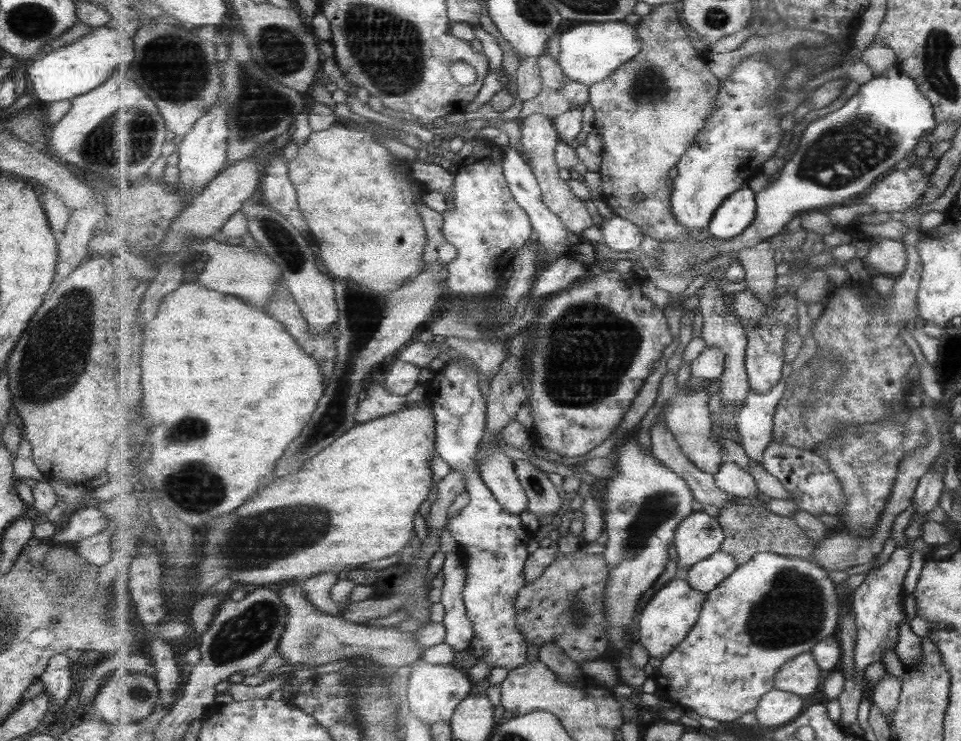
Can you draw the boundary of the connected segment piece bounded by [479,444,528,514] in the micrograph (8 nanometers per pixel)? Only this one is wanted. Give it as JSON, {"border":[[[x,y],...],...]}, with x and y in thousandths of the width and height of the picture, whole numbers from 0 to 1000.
{"border":[[[517,599],[502,615],[499,637],[505,653],[514,665],[523,686],[532,694],[542,694],[549,687],[549,669],[537,638],[535,621],[525,615]]]}

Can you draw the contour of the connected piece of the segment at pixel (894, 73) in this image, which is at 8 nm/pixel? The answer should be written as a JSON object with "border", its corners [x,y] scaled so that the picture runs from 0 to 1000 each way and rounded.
{"border":[[[933,86],[929,88],[917,103],[908,103],[894,116],[894,121],[875,147],[841,167],[824,215],[793,258],[786,259],[788,291],[773,317],[761,324],[744,320],[736,329],[729,327],[711,335],[694,327],[686,345],[689,354],[687,362],[696,370],[713,370],[726,354],[736,354],[745,345],[757,350],[771,336],[802,324],[832,286],[881,275],[886,267],[904,256],[913,238],[929,232],[931,221],[943,216],[944,209],[955,197],[955,190],[973,171],[972,151],[965,132],[958,130],[951,108],[944,103],[944,96]]]}

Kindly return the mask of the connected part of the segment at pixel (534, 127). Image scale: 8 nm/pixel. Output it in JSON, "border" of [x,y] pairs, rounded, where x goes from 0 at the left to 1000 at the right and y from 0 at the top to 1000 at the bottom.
{"border":[[[555,154],[548,161],[545,161],[542,166],[543,181],[542,181],[542,194],[546,204],[549,206],[550,215],[548,216],[552,221],[559,244],[563,250],[563,256],[565,260],[565,270],[572,281],[574,287],[578,287],[584,297],[584,300],[590,305],[592,312],[592,318],[602,318],[617,305],[617,294],[613,289],[613,283],[610,279],[610,271],[605,270],[594,259],[590,243],[586,243],[582,238],[582,224],[579,217],[579,200],[582,196],[583,186],[580,175],[578,175],[578,167],[575,162],[569,158],[567,154]]]}

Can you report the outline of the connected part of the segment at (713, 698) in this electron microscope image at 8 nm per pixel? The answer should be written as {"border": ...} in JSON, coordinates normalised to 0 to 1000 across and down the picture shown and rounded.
{"border":[[[806,745],[788,746],[737,802],[730,831],[715,862],[689,889],[681,912],[685,938],[690,949],[721,958],[729,968],[747,974],[763,974],[777,961],[785,961],[794,939],[805,930],[807,911],[817,895],[844,881],[852,866],[871,856],[875,829],[873,808],[871,789],[848,756]]]}

